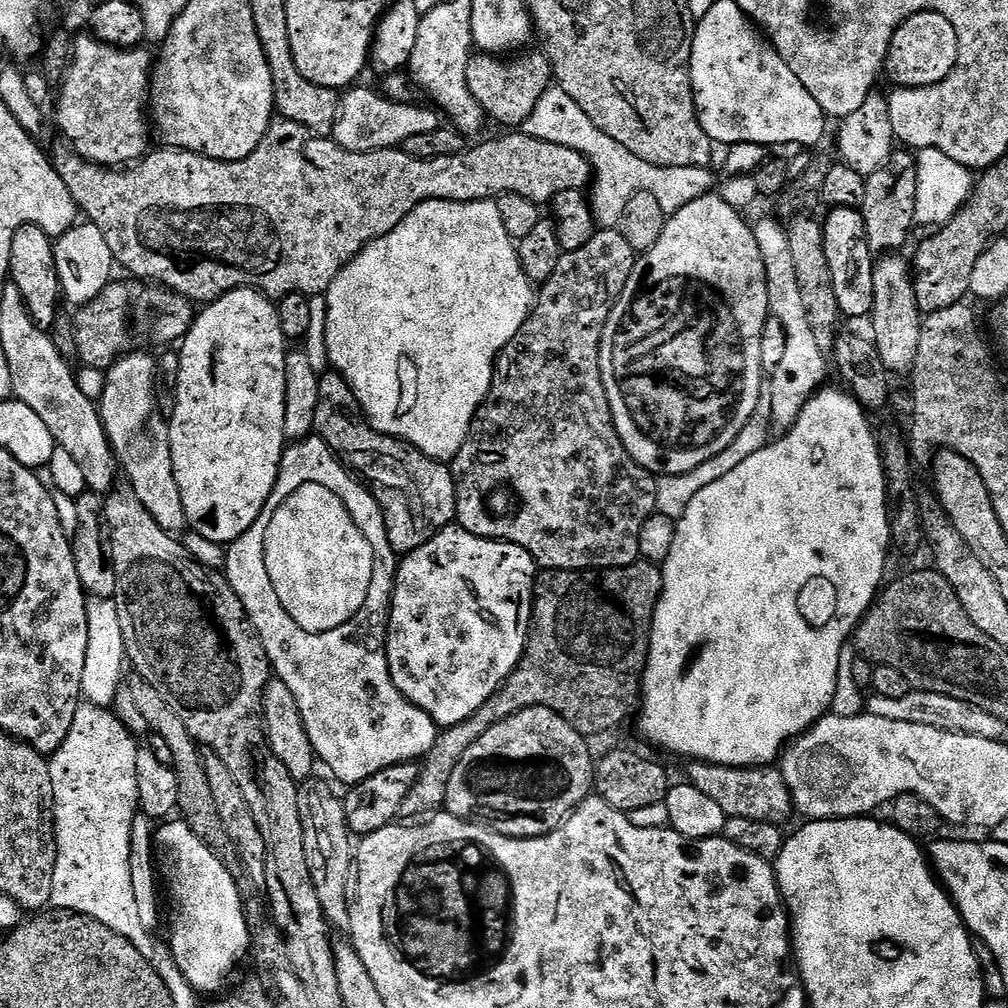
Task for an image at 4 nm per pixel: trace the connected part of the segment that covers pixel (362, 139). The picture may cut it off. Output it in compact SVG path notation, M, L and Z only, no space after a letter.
M349 87L340 96L340 109L330 133L331 139L346 150L377 152L383 148L400 148L406 138L415 138L417 134L430 134L430 130L441 127L441 117L431 107L419 108L419 103L416 102L403 104L388 99L379 91L371 92L368 88L360 87Z

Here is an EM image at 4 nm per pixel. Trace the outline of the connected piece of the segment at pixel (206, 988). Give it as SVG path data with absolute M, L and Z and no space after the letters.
M172 818L161 823L157 827L154 844L158 849L158 868L166 885L166 896L172 899L170 947L174 962L178 962L178 970L182 970L186 982L190 982L195 992L216 992L231 978L232 971L246 960L250 952L251 931L244 897L240 894L233 874L217 857L219 855L202 842L183 819Z

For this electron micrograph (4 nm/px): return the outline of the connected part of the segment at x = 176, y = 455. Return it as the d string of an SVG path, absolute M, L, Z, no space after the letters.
M239 288L228 292L222 298L213 300L211 304L201 307L198 315L192 321L192 328L185 334L178 348L180 354L180 373L174 385L176 404L170 410L168 420L168 437L170 438L170 458L174 462L174 482L178 482L178 490L182 494L182 507L186 509L188 528L202 534L202 538L210 538L210 542L232 544L262 514L262 506L266 506L266 498L270 498L270 490L274 490L274 482L278 478L280 463L284 457L286 441L284 427L286 426L286 341L282 334L282 326L278 322L276 304L262 292L252 288Z

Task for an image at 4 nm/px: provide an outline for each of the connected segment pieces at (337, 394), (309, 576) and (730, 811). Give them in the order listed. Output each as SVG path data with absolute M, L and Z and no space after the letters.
M335 370L325 371L320 378L320 385L318 386L318 407L314 409L314 432L319 436L322 442L326 442L326 446L330 446L330 450L336 456L336 459L341 464L347 466L363 483L366 485L369 492L378 502L378 506L384 515L386 522L386 534L390 538L390 546L397 552L397 554L407 554L418 550L418 546L422 546L426 542L430 542L430 538L434 538L438 533L446 527L449 527L456 520L456 483L452 477L452 469L447 463L430 458L422 450L418 450L414 445L406 443L404 440L399 440L397 436L387 436L382 434L378 429L373 428L368 423L367 419L362 415L356 400L352 397L352 391L348 383L340 377L339 372Z
M304 483L274 512L266 530L266 570L290 618L307 633L344 625L362 608L376 555L345 503L328 487Z
M692 762L687 765L687 779L702 794L714 798L722 806L725 817L754 818L771 824L783 825L788 815L793 815L792 795L781 776L779 767L757 766L755 768L731 768L721 764Z

